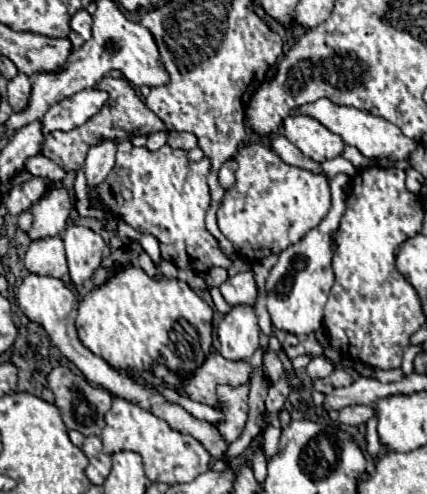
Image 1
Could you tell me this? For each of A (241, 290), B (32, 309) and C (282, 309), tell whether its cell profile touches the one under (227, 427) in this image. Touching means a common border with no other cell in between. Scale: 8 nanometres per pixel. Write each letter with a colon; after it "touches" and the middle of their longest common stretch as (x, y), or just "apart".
A: apart
B: touches (221, 435)
C: apart

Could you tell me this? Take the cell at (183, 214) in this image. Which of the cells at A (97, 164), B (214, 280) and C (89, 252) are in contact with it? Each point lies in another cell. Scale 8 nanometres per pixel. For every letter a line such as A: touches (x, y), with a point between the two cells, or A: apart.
A: touches (109, 172)
B: touches (215, 267)
C: apart

